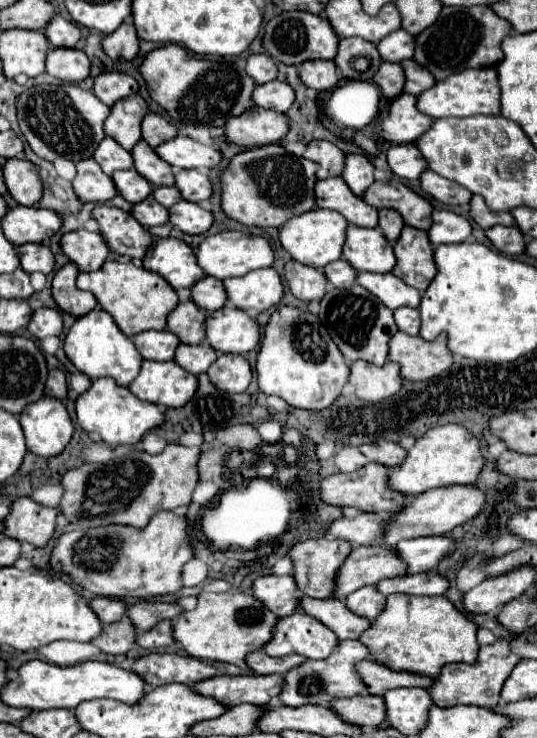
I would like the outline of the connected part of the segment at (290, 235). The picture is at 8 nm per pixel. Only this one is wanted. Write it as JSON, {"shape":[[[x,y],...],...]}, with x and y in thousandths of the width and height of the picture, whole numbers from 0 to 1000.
{"shape":[[[587,282],[561,293],[546,293],[538,301],[531,301],[520,309],[520,325],[546,352],[583,360],[583,363],[601,363],[605,358],[635,350],[635,333],[642,328],[642,309],[646,309],[646,298],[631,293],[631,287]]]}

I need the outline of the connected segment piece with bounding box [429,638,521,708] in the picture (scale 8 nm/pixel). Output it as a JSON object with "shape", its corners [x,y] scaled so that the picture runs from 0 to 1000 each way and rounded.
{"shape":[[[926,864],[918,873],[899,875],[892,881],[892,892],[885,900],[832,900],[821,913],[810,919],[810,927],[799,932],[803,946],[814,957],[851,957],[851,954],[881,954],[899,959],[918,959],[929,951],[929,940],[937,924],[952,913],[952,905],[970,894],[966,886],[955,883],[952,867]]]}

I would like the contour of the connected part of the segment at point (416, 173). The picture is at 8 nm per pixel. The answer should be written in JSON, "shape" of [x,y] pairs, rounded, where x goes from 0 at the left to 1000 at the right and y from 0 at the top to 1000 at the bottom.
{"shape":[[[773,195],[728,198],[721,206],[721,220],[724,220],[728,233],[754,244],[777,244],[784,238],[784,233],[795,228],[795,220],[788,217],[788,211],[773,201]]]}

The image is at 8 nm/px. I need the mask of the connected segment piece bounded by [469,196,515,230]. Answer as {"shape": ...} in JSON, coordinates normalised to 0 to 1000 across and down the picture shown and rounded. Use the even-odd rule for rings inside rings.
{"shape":[[[881,266],[873,276],[877,276],[877,295],[899,312],[907,312],[907,309],[914,309],[922,304],[933,304],[933,306],[955,306],[959,304],[952,287],[918,287],[918,285],[911,285],[896,266]]]}

